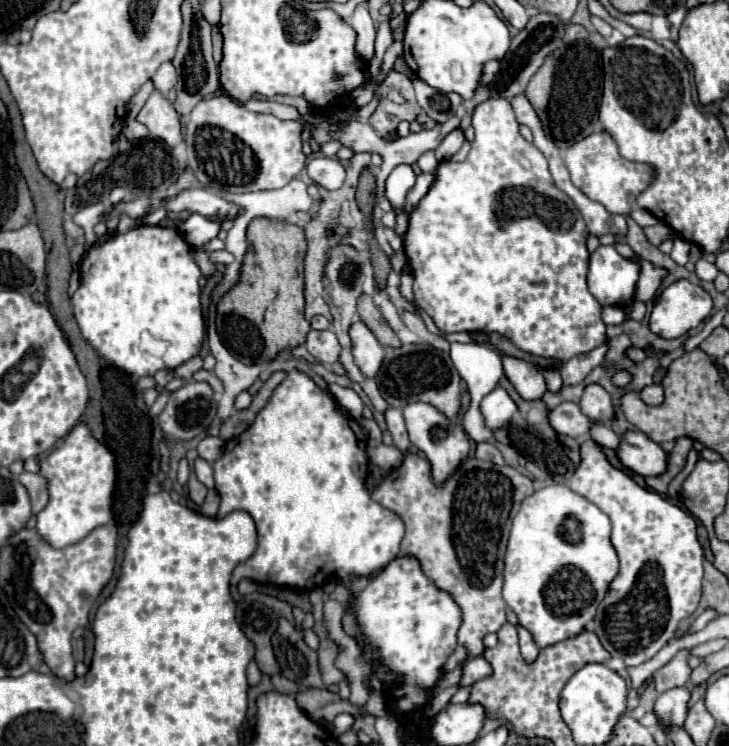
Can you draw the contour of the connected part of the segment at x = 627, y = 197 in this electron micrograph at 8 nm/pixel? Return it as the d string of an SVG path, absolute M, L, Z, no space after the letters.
M595 132L579 142L575 142L565 156L567 170L571 174L571 182L591 200L601 202L611 214L629 216L631 204L637 196L647 190L655 180L655 168L651 164L637 164L629 162L619 154L617 142L605 132Z

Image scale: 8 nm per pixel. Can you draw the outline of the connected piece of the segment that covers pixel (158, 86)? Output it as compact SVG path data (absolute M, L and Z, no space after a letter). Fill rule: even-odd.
M163 62L163 66L159 66L151 82L153 82L153 88L165 96L175 86L175 68L171 66L171 62Z

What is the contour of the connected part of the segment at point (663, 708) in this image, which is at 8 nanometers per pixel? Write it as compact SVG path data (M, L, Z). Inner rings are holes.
M671 688L663 692L655 702L655 716L659 720L659 726L681 728L687 718L687 702L689 702L687 688Z

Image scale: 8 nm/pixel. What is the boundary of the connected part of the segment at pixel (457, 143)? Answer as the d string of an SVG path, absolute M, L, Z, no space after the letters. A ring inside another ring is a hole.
M461 128L451 130L451 132L443 138L443 142L439 144L439 148L435 150L437 160L439 160L439 162L441 162L441 160L449 160L449 158L461 148L463 142L465 142L465 132L463 132Z

